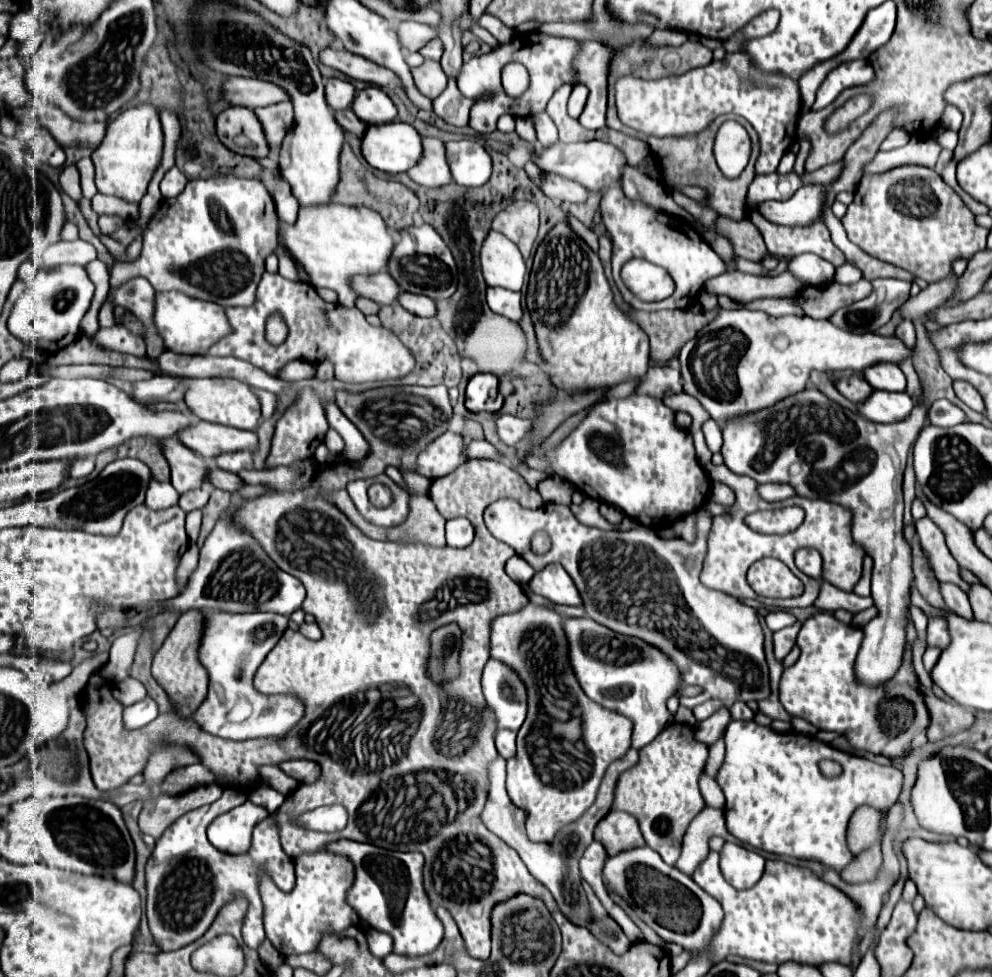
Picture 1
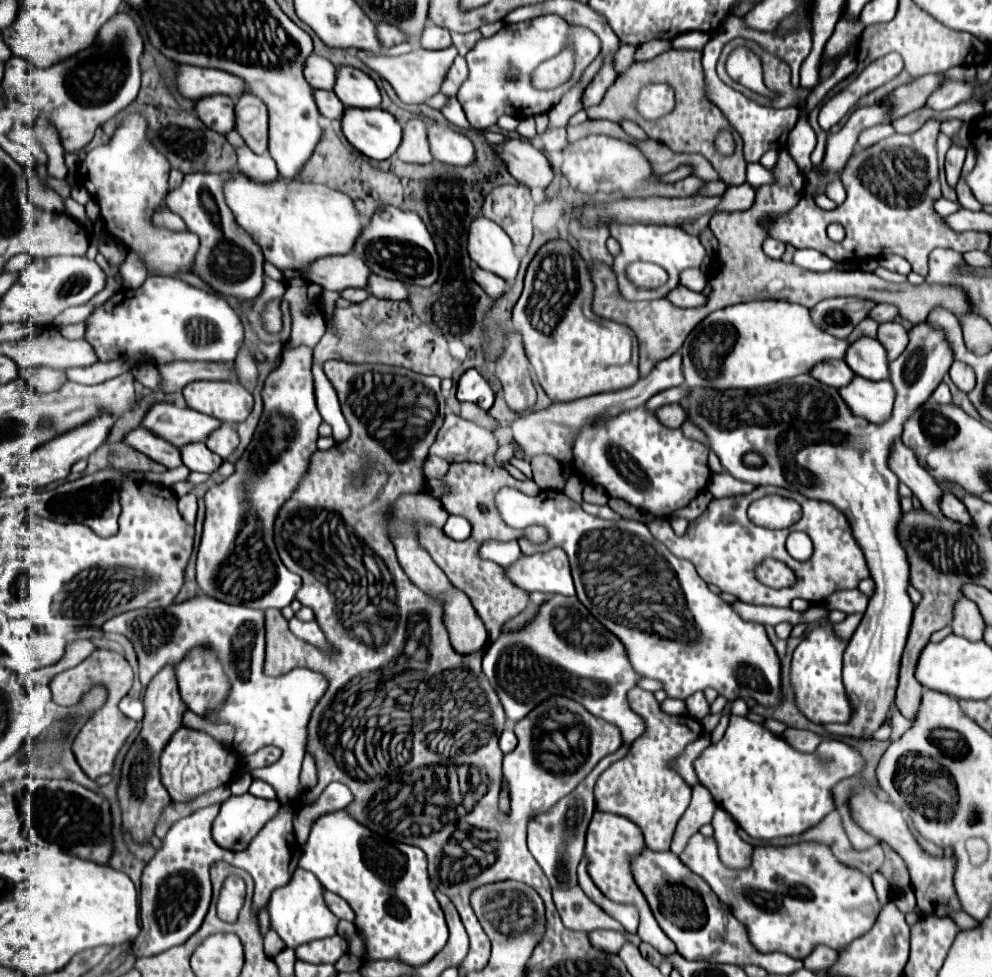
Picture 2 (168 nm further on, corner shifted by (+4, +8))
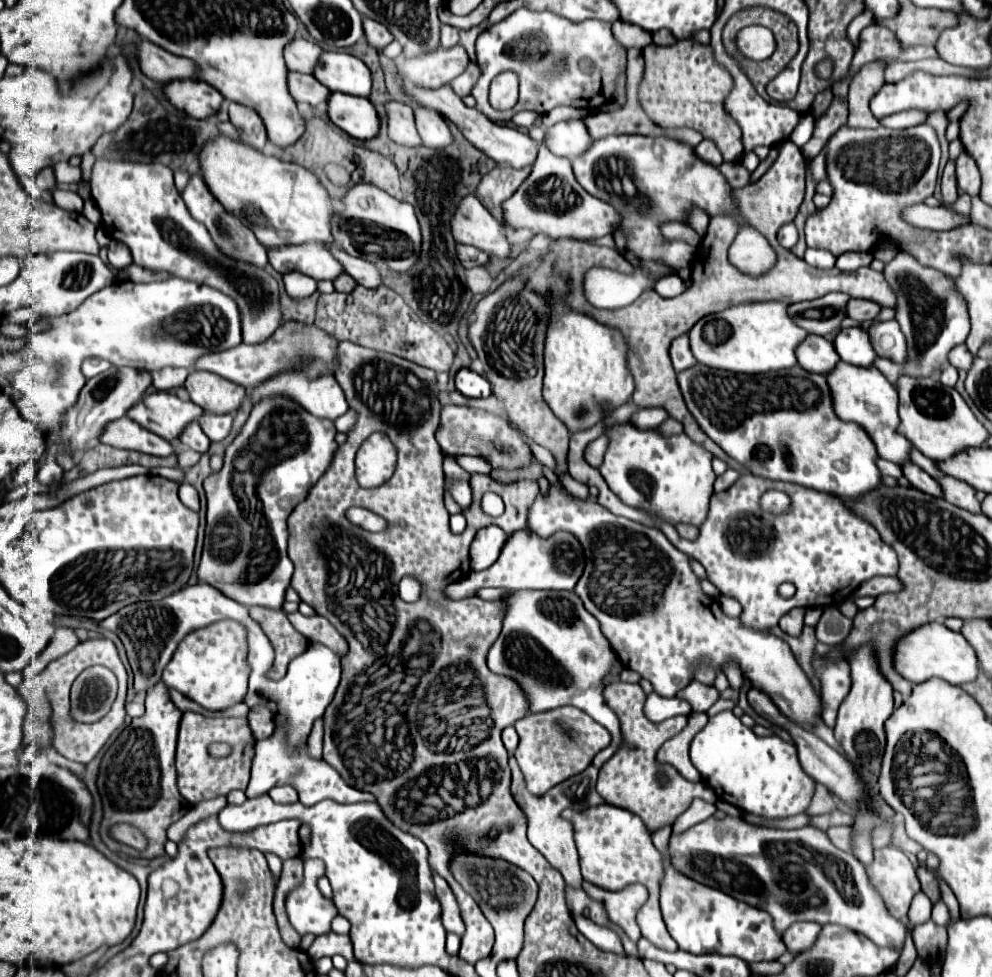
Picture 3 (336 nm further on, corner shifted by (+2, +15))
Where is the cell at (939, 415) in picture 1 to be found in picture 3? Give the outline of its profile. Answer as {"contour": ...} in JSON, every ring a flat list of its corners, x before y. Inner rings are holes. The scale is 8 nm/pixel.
{"contour":[[947,365,947,367,939,373,939,381,941,381,945,387,955,387,955,383,957,383,957,369,953,369,951,365]]}

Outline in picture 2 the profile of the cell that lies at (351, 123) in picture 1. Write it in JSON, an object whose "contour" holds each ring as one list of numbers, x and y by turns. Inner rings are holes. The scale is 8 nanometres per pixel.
{"contour":[[313,90,315,104,319,108,319,114,325,118,341,118,345,106,333,92,323,92,323,90]]}

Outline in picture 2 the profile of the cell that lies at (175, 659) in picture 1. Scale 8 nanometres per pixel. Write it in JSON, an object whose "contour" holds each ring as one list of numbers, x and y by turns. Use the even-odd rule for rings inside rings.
{"contour":[[165,666,163,672,159,672,147,686,145,698,145,716,141,722,141,732,131,744,123,764,121,764,121,776,119,776,119,786,117,786,117,798,121,806,121,818,123,818,123,832,129,832,131,838,137,844,147,844,153,836,155,820,159,820,159,812,171,804,171,796,165,790,159,774,159,756,171,736,181,728,183,712,187,706,183,704,175,680,175,670,173,666]]}

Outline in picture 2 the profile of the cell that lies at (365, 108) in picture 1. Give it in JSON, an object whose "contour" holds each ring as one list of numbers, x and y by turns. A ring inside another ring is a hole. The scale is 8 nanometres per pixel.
{"contour":[[341,66,335,74,333,92,345,106,355,108,379,108,381,94,377,84,361,70,353,66]]}

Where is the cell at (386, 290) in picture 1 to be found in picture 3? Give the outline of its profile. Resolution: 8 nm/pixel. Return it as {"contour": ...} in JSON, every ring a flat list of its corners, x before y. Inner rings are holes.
{"contour":[[305,243,305,245,289,245,285,249,269,249,269,263,279,273,299,271,307,273,317,281,335,281,345,269,333,257,333,253,325,245]]}

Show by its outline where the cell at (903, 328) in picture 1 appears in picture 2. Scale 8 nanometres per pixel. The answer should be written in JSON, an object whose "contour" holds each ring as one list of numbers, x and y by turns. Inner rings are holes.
{"contour":[[885,322,879,324,877,330,877,340,883,344,883,348,887,350,887,360,895,360,907,346,909,338,907,338,907,330,899,324,899,322]]}

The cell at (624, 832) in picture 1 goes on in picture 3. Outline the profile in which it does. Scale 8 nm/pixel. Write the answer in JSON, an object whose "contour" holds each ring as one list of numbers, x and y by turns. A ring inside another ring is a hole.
{"contour":[[597,805,589,807,581,813,565,811,565,817,573,821,575,827,575,843,579,849,579,861,581,861,581,873,583,879,591,881,597,887,619,891,631,883,643,883,649,889,649,899,637,913,637,923,641,927,643,937,647,937,653,945,673,951,677,949,677,943,669,935,661,911,659,911,659,881,663,873,663,861,657,849,651,843,651,833,647,831,645,823,631,811,613,807,613,805]]}

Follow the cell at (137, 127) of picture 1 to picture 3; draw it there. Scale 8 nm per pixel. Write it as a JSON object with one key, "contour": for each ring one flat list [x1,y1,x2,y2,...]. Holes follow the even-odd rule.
{"contour":[[95,159,91,169,91,197,103,215,107,235,125,243,137,265,205,283,233,297,241,311,243,343,263,343,279,327,277,281,265,269,237,265,237,261,229,261,229,257,217,253,207,229,185,209,173,183,173,171,167,165]]}

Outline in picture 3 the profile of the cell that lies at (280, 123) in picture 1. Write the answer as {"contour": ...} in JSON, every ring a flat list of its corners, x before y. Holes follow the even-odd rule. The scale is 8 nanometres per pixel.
{"contour":[[231,101,229,103,229,119,237,127,237,131,241,133,243,143,247,143,255,149,265,147,265,143,267,143,265,125,263,125,263,119,259,117,259,113,255,109]]}

